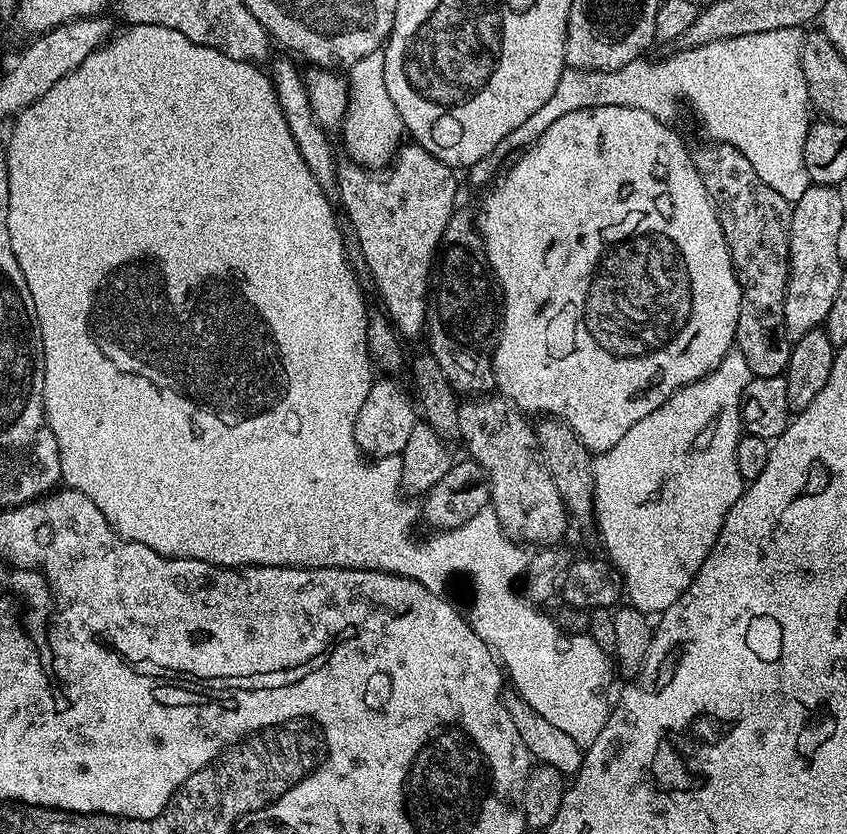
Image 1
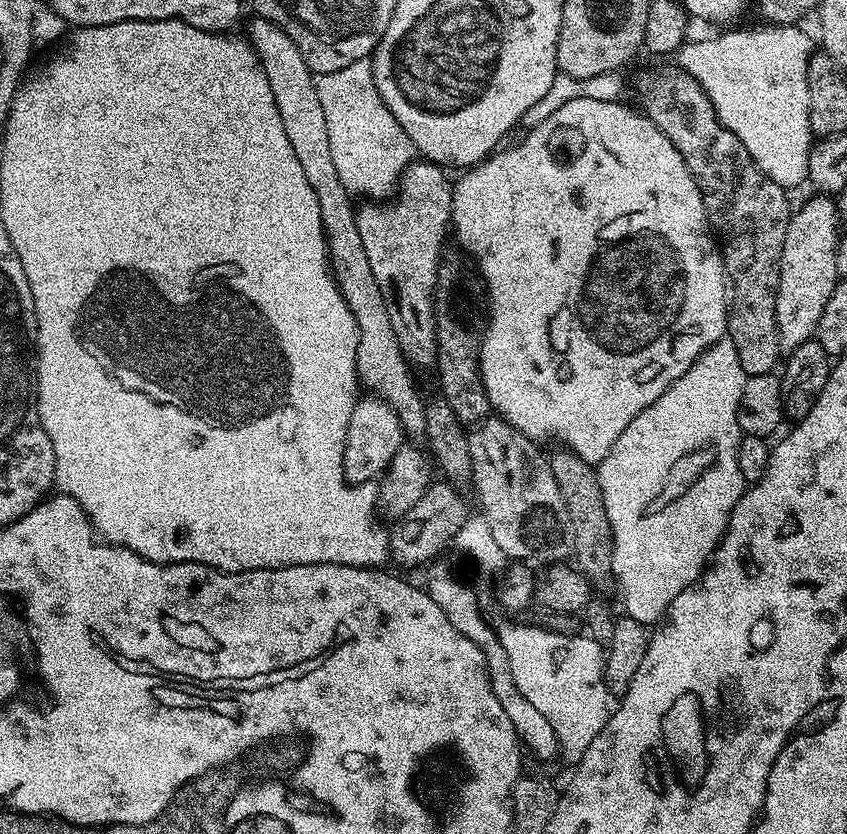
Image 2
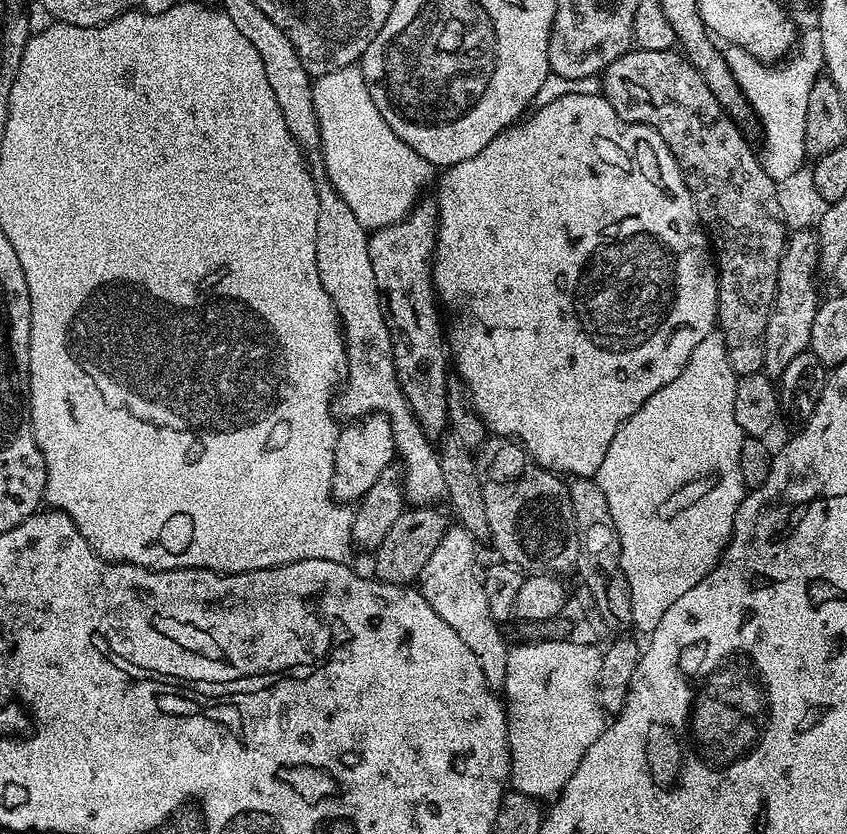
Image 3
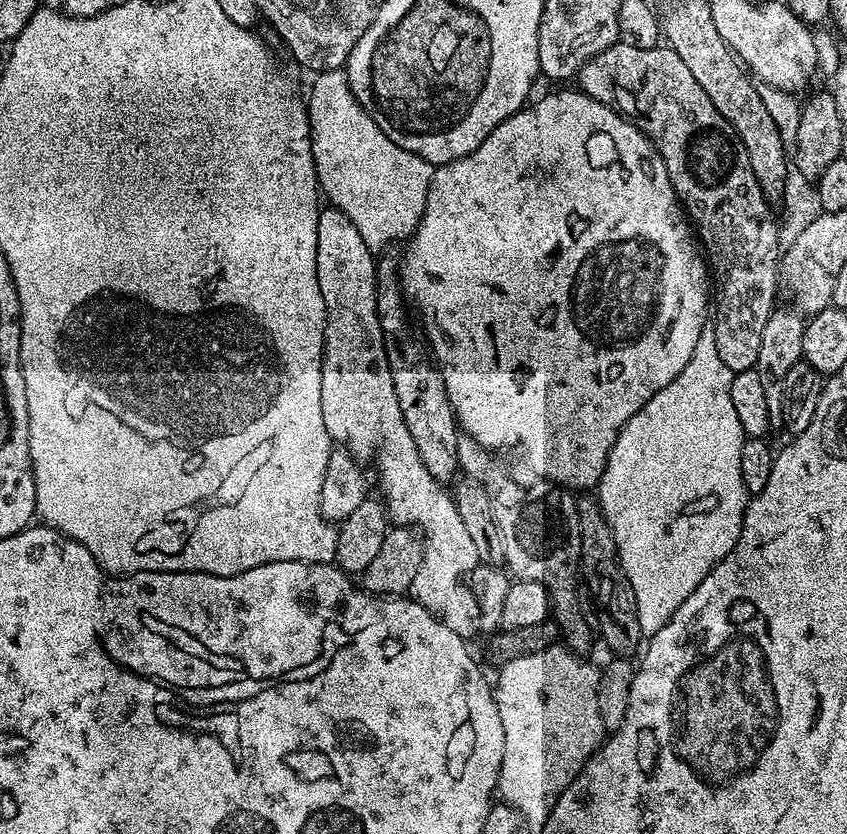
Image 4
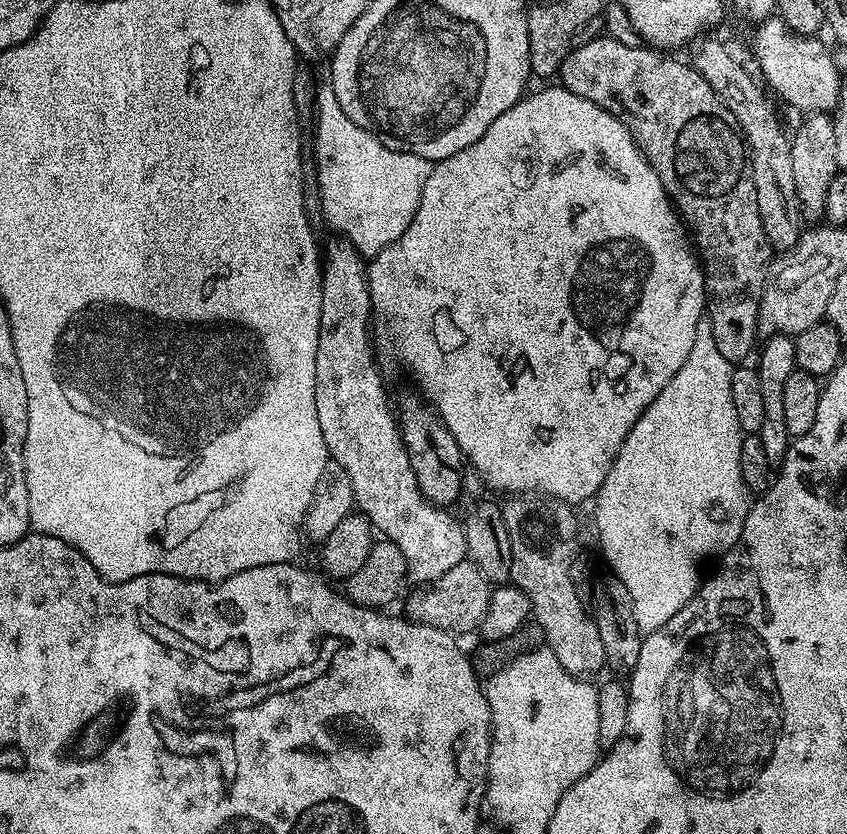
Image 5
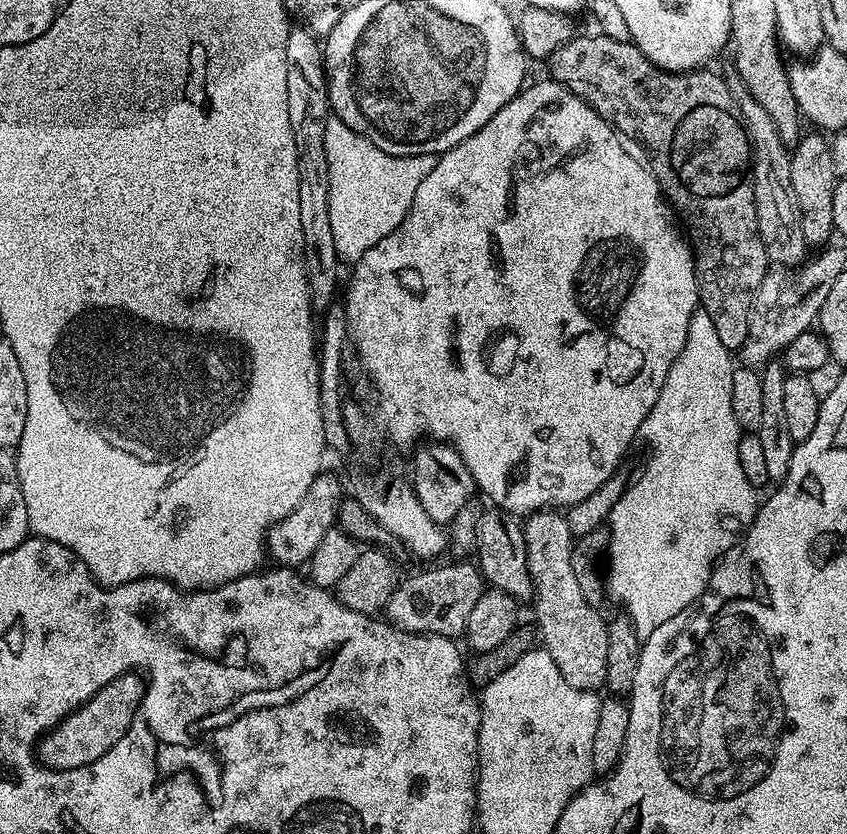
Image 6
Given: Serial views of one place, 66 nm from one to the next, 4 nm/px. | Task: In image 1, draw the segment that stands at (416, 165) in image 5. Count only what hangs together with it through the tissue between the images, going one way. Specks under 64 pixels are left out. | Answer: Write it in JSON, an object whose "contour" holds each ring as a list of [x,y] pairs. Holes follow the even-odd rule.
{"contour":[[[383,49],[372,51],[351,65],[348,73],[348,108],[341,121],[342,138],[353,161],[363,167],[387,167],[399,149],[403,124],[385,84],[385,56]]]}

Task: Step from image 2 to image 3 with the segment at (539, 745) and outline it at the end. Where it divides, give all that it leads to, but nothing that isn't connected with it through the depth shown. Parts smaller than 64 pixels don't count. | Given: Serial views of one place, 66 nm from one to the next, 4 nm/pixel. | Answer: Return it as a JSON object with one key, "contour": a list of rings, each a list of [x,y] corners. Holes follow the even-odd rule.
{"contour":[[[463,526],[449,527],[444,533],[442,542],[438,542],[438,550],[430,554],[430,562],[422,570],[418,587],[420,593],[430,603],[434,612],[473,651],[482,667],[483,676],[487,679],[489,688],[503,689],[506,680],[506,663],[509,662],[509,643],[505,642],[497,629],[497,621],[490,614],[489,600],[481,573],[472,572],[476,564],[477,537],[468,533]]]}

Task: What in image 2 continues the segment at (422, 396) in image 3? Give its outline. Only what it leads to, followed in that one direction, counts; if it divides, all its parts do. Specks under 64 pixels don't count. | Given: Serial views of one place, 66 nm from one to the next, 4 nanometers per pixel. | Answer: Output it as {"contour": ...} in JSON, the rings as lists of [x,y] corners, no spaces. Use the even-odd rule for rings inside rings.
{"contour":[[[423,158],[417,159],[408,165],[400,176],[399,185],[394,195],[387,202],[368,202],[365,208],[357,207],[356,211],[356,229],[358,238],[362,240],[362,250],[366,254],[366,262],[370,264],[370,274],[374,276],[374,282],[378,284],[378,290],[382,294],[382,302],[386,302],[386,318],[390,318],[390,326],[394,329],[394,338],[398,338],[398,346],[402,350],[405,360],[413,369],[428,368],[431,369],[436,362],[436,306],[434,303],[434,293],[438,283],[438,269],[442,263],[440,257],[440,243],[444,240],[444,232],[449,231],[452,218],[452,185],[453,181],[448,180],[449,173],[439,164],[433,164]]]}

